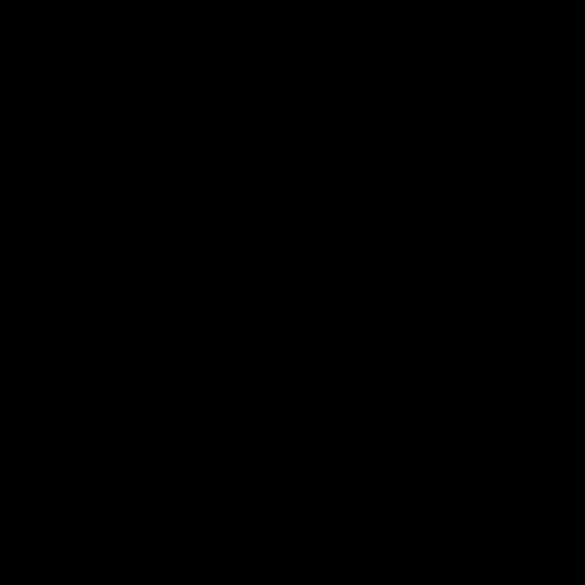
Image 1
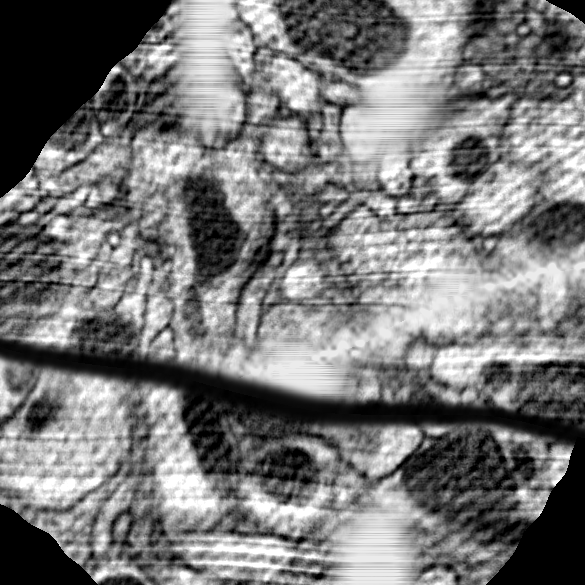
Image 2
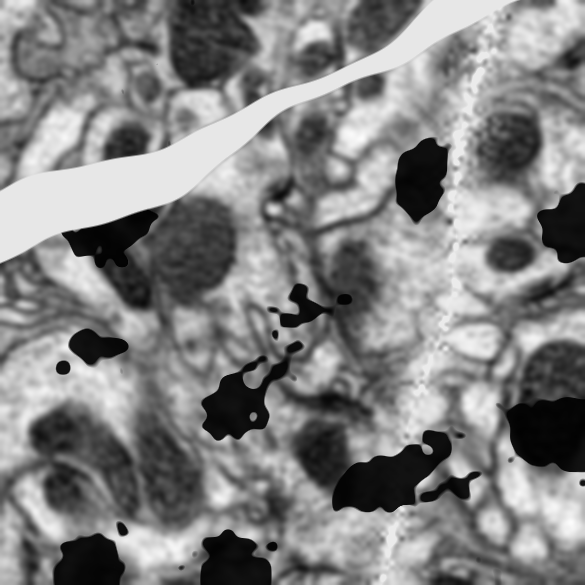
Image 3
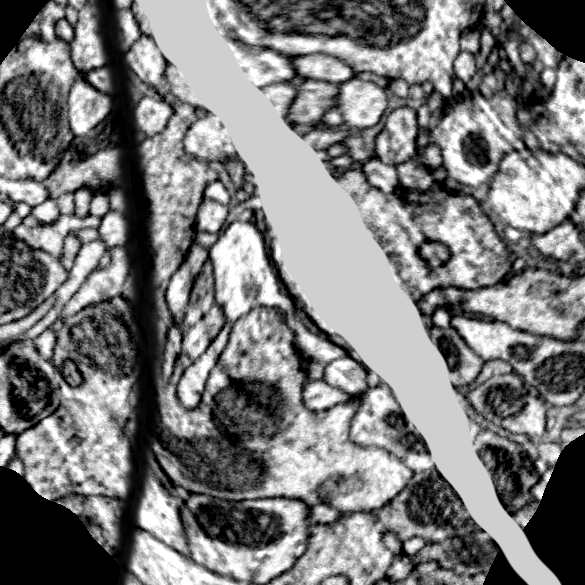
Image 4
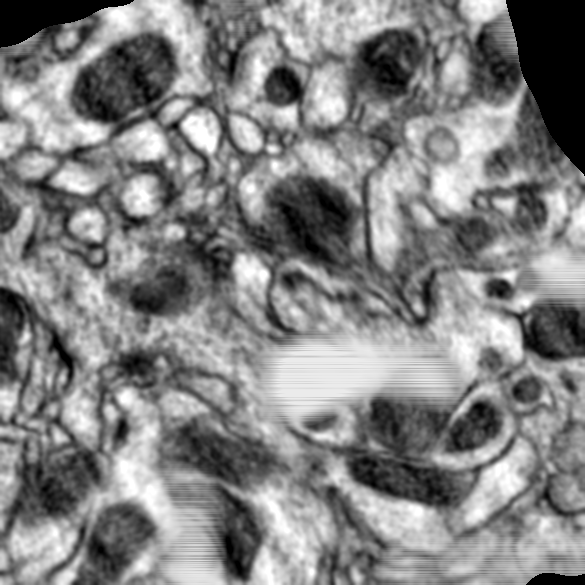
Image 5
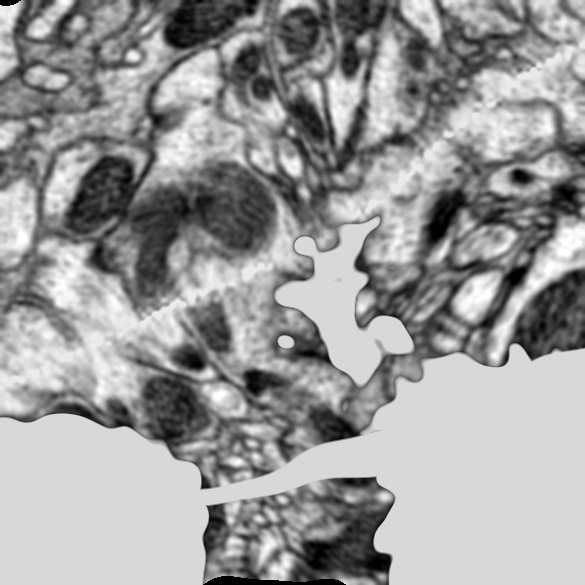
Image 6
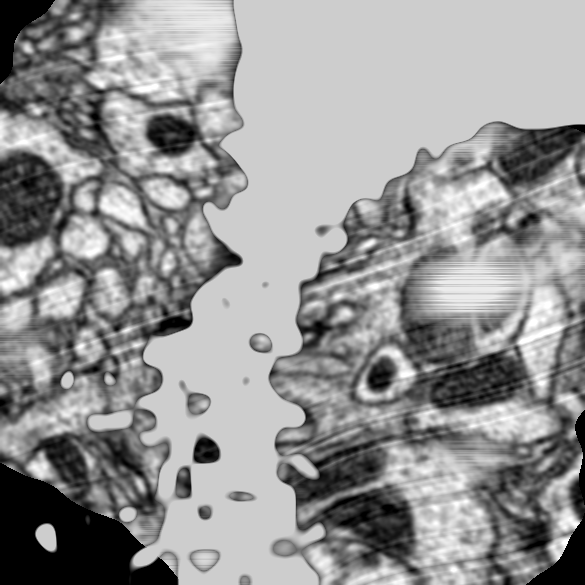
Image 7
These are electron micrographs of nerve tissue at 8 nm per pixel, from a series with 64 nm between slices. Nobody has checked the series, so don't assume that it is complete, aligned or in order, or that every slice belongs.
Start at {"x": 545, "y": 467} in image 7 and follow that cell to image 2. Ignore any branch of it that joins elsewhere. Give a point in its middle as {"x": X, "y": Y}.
{"x": 139, "y": 531}

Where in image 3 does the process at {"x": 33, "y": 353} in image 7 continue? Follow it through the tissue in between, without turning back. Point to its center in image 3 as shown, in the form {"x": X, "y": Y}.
{"x": 413, "y": 554}

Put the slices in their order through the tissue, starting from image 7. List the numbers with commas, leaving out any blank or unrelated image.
7, 5, 3, 2, 4, 6

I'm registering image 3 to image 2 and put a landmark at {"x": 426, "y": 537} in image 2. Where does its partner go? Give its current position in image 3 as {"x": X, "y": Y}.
{"x": 155, "y": 30}

